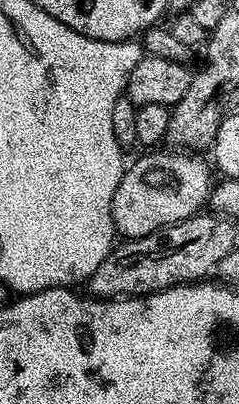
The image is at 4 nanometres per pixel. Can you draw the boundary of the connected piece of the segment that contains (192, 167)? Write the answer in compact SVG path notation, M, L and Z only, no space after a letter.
M158 147L143 153L146 154L136 158L131 165L129 162L112 199L110 214L115 230L126 239L146 236L165 225L186 220L210 200L211 166L208 161L206 166L202 155L177 147Z

